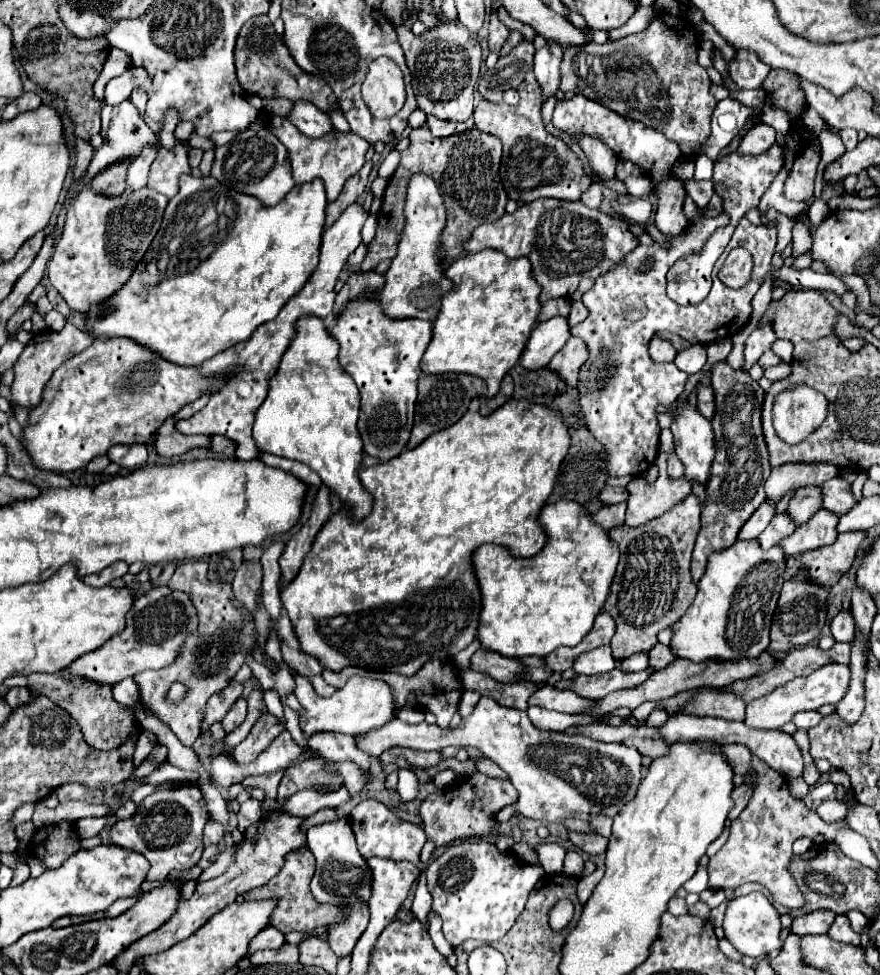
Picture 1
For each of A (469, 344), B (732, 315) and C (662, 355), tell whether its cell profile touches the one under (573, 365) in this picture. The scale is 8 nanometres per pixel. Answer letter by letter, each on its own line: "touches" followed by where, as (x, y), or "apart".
A: touches (557, 351)
B: touches (586, 358)
C: apart

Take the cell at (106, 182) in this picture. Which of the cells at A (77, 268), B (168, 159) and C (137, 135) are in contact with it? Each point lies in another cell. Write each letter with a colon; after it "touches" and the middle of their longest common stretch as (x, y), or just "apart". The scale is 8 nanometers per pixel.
A: touches (104, 194)
B: apart
C: touches (109, 165)

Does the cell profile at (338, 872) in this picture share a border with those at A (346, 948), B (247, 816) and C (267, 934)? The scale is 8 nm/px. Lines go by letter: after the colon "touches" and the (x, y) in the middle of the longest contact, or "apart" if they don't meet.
A: touches (351, 903)
B: apart
C: apart

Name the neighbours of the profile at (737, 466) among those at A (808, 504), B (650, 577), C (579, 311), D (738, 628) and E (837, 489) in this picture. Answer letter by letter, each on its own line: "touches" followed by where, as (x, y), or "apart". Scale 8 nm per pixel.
A: apart
B: touches (693, 548)
C: apart
D: touches (712, 554)
E: apart

